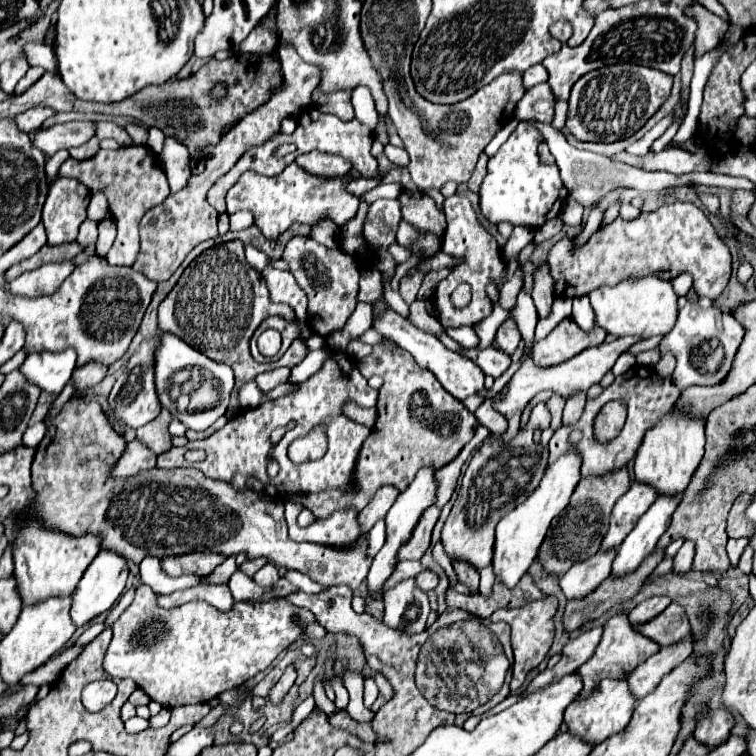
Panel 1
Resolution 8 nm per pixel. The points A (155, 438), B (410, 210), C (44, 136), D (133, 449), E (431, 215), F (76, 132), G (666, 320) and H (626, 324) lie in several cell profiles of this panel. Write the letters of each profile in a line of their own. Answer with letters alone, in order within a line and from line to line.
A
B E
C F
D
G H

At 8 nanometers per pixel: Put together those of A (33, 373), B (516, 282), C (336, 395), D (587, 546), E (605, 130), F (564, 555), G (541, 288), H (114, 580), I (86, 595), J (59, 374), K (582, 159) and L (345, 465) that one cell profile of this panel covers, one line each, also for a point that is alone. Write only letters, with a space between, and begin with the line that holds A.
A J
B
C L
D F
E
G
H I
K

